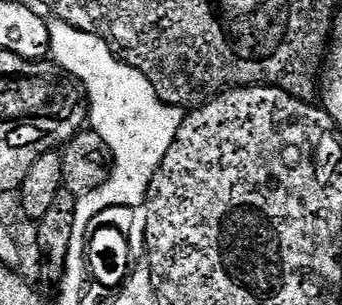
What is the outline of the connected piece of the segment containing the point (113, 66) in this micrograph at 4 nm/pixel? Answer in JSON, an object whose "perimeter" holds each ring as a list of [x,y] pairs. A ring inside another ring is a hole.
{"perimeter":[[[52,18],[47,24],[51,42],[50,58],[83,88],[89,104],[89,127],[96,131],[111,150],[111,176],[101,189],[93,189],[88,195],[78,196],[83,209],[99,205],[107,199],[140,199],[147,203],[147,191],[153,177],[169,153],[169,145],[177,137],[177,129],[183,124],[184,108],[170,107],[162,103],[153,85],[137,69],[122,63],[111,52],[111,44],[98,39],[93,33],[85,33],[64,19]]]}

